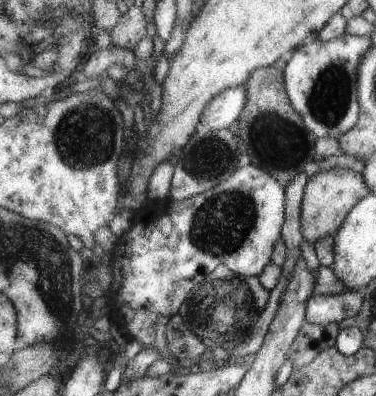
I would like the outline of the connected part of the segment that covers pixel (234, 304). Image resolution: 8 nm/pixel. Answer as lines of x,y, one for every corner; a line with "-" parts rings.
223,265
207,275
207,278
190,292
180,313
207,352
218,346
233,349
251,336
262,312
267,308
271,295
271,290
261,282
260,276
241,276

